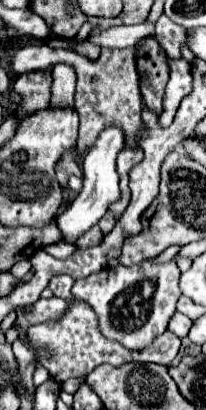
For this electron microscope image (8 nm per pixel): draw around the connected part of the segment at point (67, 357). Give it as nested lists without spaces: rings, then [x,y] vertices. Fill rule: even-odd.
[[[59,275],[59,277],[53,277],[49,281],[49,289],[55,293],[55,297],[65,299],[69,303],[69,309],[67,309],[65,315],[61,315],[61,319],[45,321],[41,325],[33,325],[27,333],[27,337],[33,343],[35,351],[41,355],[43,367],[51,373],[51,377],[55,381],[63,383],[69,377],[85,377],[87,373],[91,373],[101,363],[111,363],[115,367],[123,365],[123,363],[129,363],[129,361],[159,363],[159,365],[165,365],[165,367],[171,365],[171,361],[175,359],[175,355],[179,353],[179,347],[181,347],[181,339],[175,333],[171,333],[167,329],[163,335],[159,335],[151,345],[147,345],[141,351],[125,349],[121,343],[115,343],[115,341],[103,337],[103,333],[99,331],[99,319],[97,319],[95,311],[87,303],[77,301],[71,295],[73,281],[75,279],[69,277],[69,275]]]

